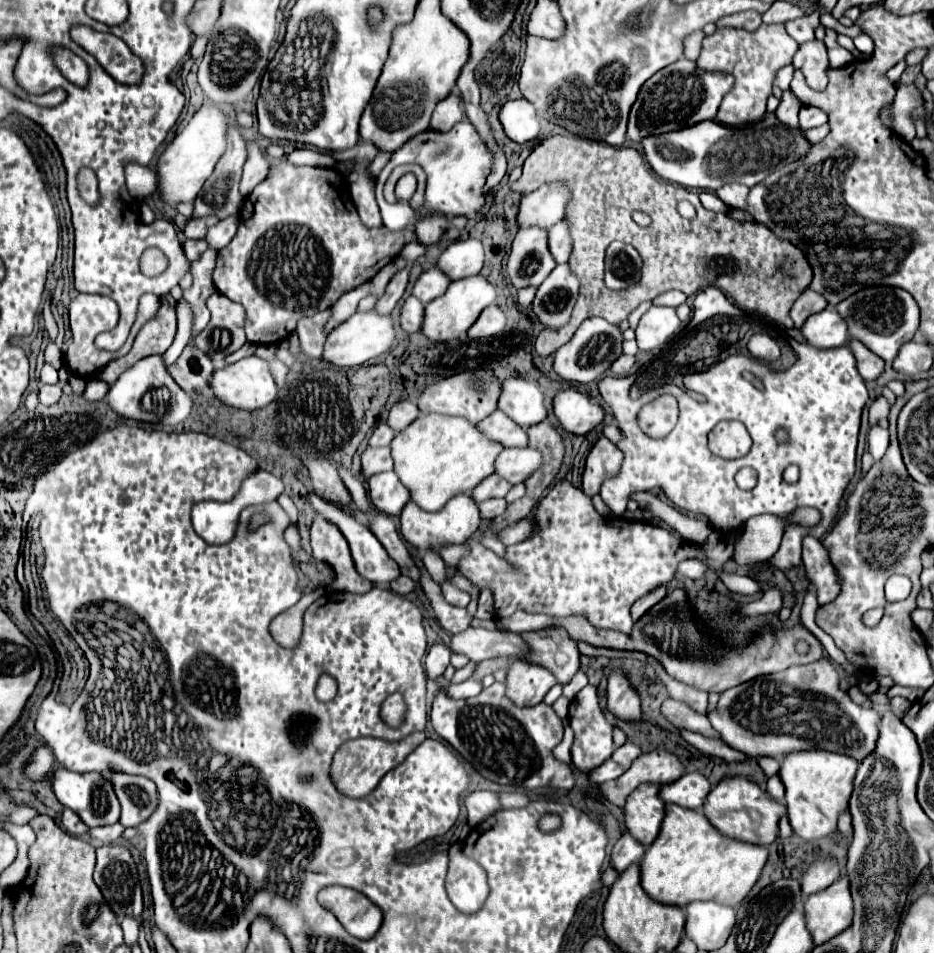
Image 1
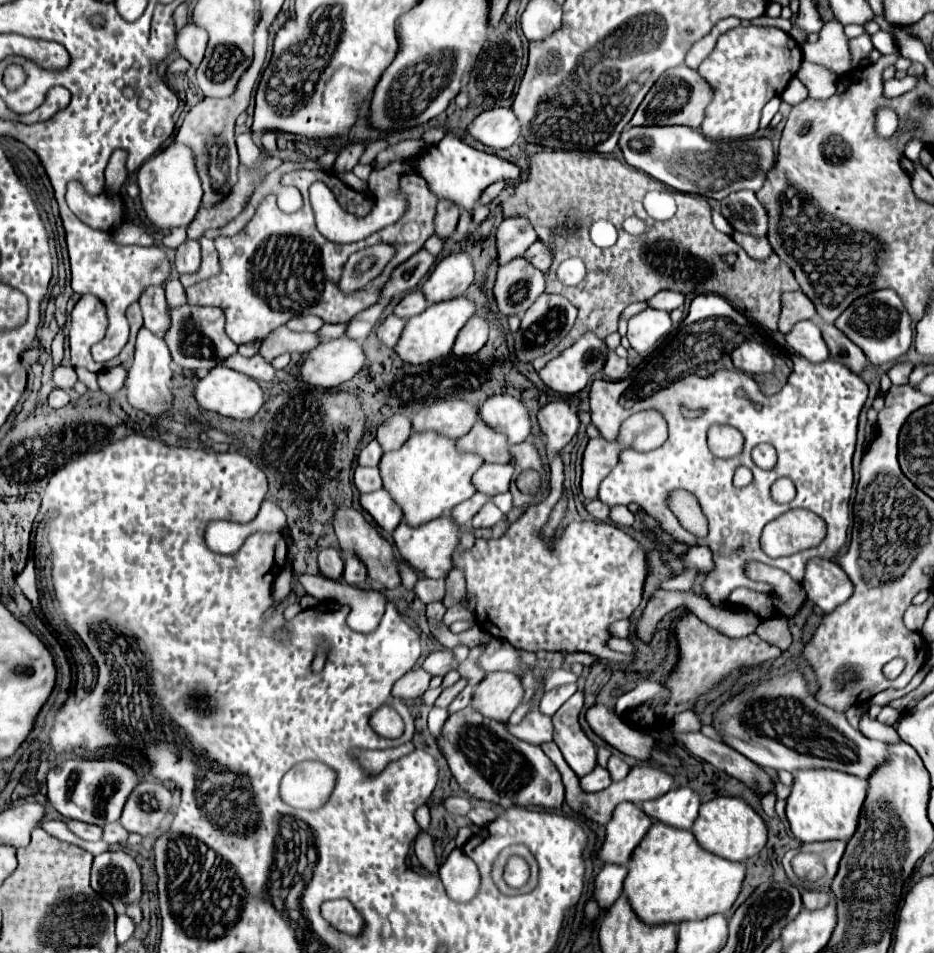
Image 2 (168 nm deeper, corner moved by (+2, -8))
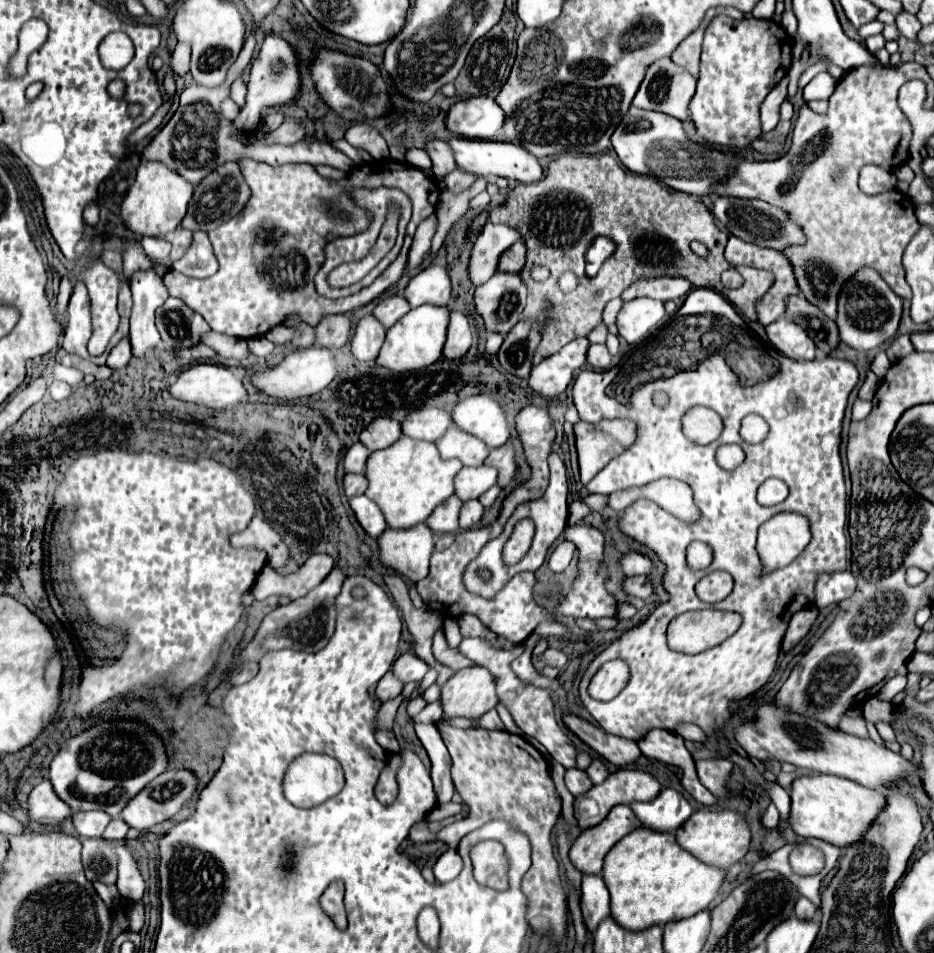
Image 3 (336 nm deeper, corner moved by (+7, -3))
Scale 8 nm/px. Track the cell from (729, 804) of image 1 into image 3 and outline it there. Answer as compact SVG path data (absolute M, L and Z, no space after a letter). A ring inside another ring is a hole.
M698 810L688 818L688 822L684 822L684 826L680 826L680 830L676 830L676 840L702 862L718 868L730 868L746 856L752 834L746 816L736 810Z

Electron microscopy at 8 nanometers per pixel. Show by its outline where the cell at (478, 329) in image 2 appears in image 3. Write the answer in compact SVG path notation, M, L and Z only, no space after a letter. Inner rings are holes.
M452 312L450 314L450 324L448 324L448 338L444 344L444 356L446 358L460 358L468 352L472 346L472 328L468 318L462 312Z

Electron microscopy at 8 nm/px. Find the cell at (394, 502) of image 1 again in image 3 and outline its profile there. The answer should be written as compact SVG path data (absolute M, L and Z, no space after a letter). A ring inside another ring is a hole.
M356 496L350 500L350 508L354 510L358 522L368 532L368 536L380 536L386 530L386 520L376 502L372 502L368 496Z

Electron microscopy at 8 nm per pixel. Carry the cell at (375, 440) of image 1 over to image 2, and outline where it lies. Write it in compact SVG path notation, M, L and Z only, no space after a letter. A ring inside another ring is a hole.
M373 439L369 445L365 445L361 451L359 451L359 457L357 457L357 463L359 465L367 465L367 467L377 467L379 461L381 461L381 447L379 443Z

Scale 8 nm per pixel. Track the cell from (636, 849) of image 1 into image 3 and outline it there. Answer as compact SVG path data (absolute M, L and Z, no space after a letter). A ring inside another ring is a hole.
M584 874L582 876L582 916L586 922L586 928L594 932L600 924L600 920L610 914L610 894L604 884L602 874Z

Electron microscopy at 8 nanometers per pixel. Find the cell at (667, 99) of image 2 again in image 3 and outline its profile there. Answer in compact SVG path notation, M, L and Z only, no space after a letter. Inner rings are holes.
M662 58L648 68L632 104L642 110L664 112L684 122L690 118L688 104L694 90L696 78L692 78L682 66L676 66L670 58Z

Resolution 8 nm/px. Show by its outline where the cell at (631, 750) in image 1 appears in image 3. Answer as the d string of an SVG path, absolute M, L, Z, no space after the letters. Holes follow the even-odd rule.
M594 758L594 762L590 764L590 768L588 768L586 772L588 772L588 776L590 776L590 780L592 780L594 784L604 782L604 780L608 778L608 774L610 774L610 770L608 770L608 766L604 764L602 758Z

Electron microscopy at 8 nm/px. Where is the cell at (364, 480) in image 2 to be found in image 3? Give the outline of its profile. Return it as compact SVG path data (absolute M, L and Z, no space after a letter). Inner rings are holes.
M346 474L344 476L344 494L348 498L364 494L368 488L368 478L364 474Z

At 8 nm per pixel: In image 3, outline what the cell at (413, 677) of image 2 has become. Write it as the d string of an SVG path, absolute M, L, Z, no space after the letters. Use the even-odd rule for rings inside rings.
M388 672L388 674L378 682L378 686L376 686L376 696L378 696L382 702L386 702L386 700L390 700L390 698L400 696L400 694L402 694L402 688L404 688L404 684L402 684L392 672Z

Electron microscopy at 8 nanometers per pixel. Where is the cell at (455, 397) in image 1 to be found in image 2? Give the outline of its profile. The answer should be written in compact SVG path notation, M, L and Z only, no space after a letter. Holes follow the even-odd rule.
M441 399L413 417L413 431L435 431L449 439L459 439L475 423L479 423L475 405L461 399Z

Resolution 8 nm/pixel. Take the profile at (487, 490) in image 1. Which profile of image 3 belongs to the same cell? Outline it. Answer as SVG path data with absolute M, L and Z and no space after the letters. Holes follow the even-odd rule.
M450 496L440 506L436 506L434 514L426 520L426 524L432 528L432 532L458 532L458 514L460 514L460 498Z

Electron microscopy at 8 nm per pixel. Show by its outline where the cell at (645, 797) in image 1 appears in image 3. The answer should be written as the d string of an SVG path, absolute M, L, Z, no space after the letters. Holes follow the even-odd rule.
M618 804L594 828L584 830L570 848L570 860L582 874L600 874L608 850L628 832L636 830L640 820L630 806Z

